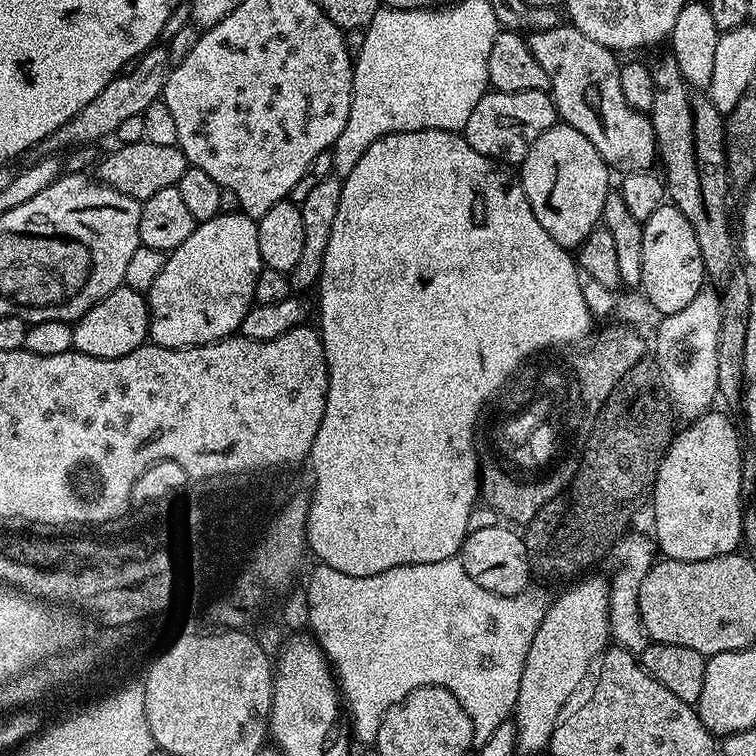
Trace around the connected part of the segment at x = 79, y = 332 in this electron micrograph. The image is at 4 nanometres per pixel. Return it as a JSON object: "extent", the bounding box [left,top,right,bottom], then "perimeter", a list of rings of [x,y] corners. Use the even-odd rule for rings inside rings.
{"extent":[72,286,149,360],"perimeter":[[[123,286],[115,288],[106,298],[102,298],[102,302],[86,310],[86,314],[72,324],[73,349],[103,360],[122,358],[122,354],[138,350],[149,339],[149,319],[145,293]]]}

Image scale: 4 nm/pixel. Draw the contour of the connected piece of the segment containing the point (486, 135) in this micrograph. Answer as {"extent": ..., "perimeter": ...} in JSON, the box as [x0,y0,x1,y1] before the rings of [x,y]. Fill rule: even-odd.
{"extent":[463,90,557,166],"perimeter":[[[489,90],[474,106],[470,122],[466,122],[463,137],[478,154],[488,159],[518,166],[526,158],[530,146],[557,123],[556,103],[548,92],[498,92]]]}

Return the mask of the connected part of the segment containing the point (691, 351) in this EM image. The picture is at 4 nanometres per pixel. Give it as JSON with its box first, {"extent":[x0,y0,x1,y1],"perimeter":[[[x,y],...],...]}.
{"extent":[654,290,724,422],"perimeter":[[[701,290],[694,302],[682,306],[678,314],[663,317],[656,328],[654,360],[663,372],[663,381],[669,387],[669,397],[676,407],[679,419],[684,422],[703,416],[713,407],[712,399],[717,399],[718,396],[718,334],[724,308],[721,293],[708,291]]]}

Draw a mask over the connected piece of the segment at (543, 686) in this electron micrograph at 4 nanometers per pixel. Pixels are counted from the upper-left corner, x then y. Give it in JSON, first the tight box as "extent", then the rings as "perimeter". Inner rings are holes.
{"extent":[514,576,610,755],"perimeter":[[[592,576],[592,577],[589,578],[589,580],[584,580],[584,581],[583,580],[584,579],[581,579],[579,582],[576,582],[576,583],[580,583],[581,582],[581,584],[574,585],[572,588],[570,588],[566,592],[562,593],[557,599],[555,597],[551,601],[551,604],[549,605],[549,608],[547,610],[546,615],[543,616],[542,624],[538,628],[537,633],[534,634],[534,641],[532,641],[532,643],[530,644],[530,651],[529,651],[529,653],[526,656],[526,664],[523,667],[523,670],[522,670],[522,679],[519,682],[518,702],[516,703],[516,710],[515,710],[515,713],[514,713],[514,718],[515,718],[516,725],[517,725],[517,749],[523,755],[524,755],[524,753],[526,753],[526,754],[534,754],[534,753],[536,753],[536,752],[538,752],[540,750],[542,752],[542,751],[545,751],[547,749],[549,738],[552,736],[553,730],[556,728],[556,725],[559,724],[559,722],[560,722],[560,720],[562,718],[563,712],[565,711],[564,706],[567,704],[568,700],[575,694],[576,690],[581,686],[583,680],[587,678],[588,671],[590,671],[591,668],[592,668],[592,671],[593,671],[594,665],[597,663],[598,657],[601,655],[601,653],[603,653],[605,651],[605,649],[607,649],[609,647],[609,644],[610,644],[610,625],[609,625],[609,622],[608,622],[608,610],[609,610],[609,607],[610,607],[610,584],[609,584],[609,581],[608,580],[604,581],[603,578],[600,577],[600,576]]]}

